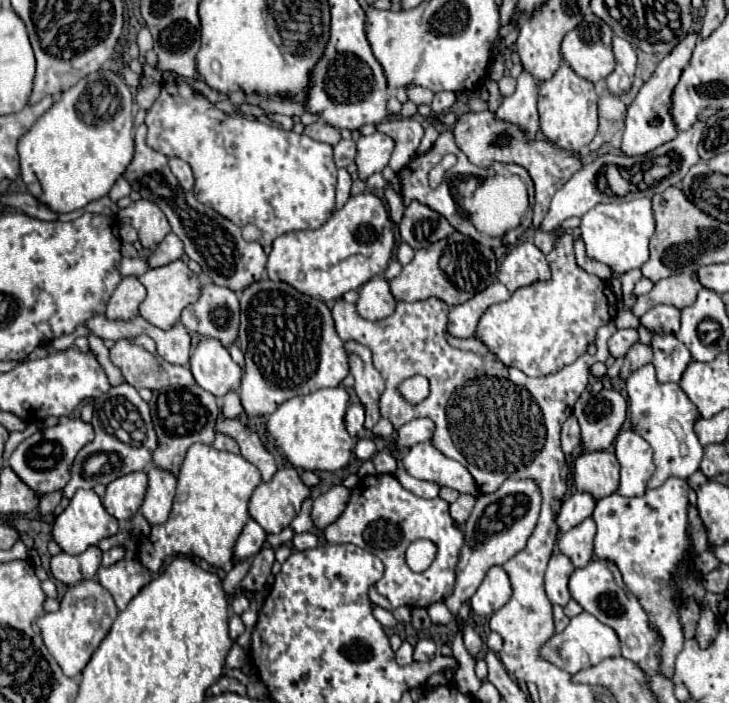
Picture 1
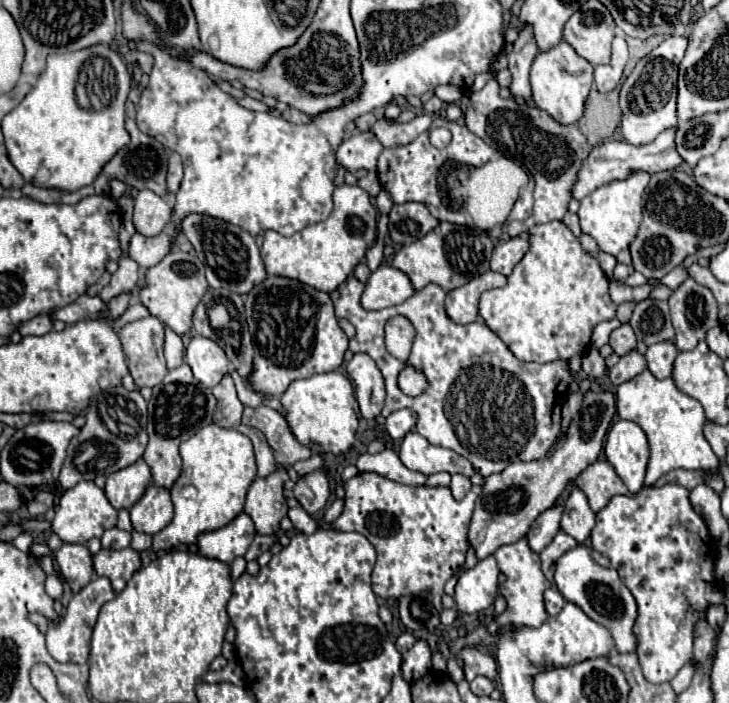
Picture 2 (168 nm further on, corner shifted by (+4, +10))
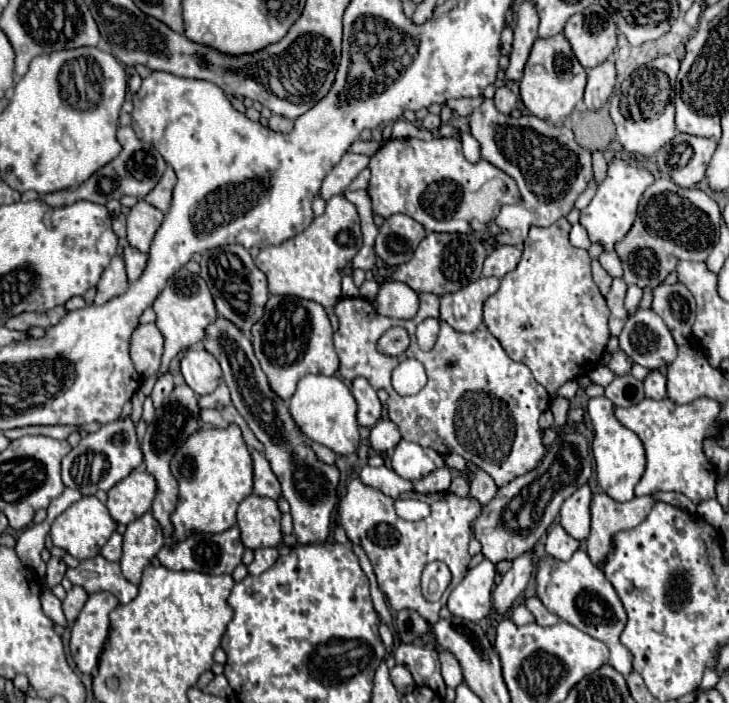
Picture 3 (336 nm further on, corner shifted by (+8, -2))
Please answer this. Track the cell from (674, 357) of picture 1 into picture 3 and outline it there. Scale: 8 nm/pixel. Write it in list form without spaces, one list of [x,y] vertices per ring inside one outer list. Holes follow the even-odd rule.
[[[651,370],[647,374],[647,378],[643,380],[643,386],[645,386],[645,396],[647,398],[661,400],[661,398],[667,396],[667,378],[659,370]]]

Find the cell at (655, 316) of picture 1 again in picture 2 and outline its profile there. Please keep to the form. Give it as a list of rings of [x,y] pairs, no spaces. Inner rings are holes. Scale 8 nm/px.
[[[641,300],[629,320],[639,342],[651,346],[673,340],[675,330],[669,320],[669,306],[663,300]]]

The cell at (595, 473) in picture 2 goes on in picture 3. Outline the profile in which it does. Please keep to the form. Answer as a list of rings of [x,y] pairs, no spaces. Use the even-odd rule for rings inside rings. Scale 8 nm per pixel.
[[[599,492],[591,500],[591,534],[587,538],[587,554],[593,564],[599,564],[611,550],[613,534],[619,530],[635,528],[651,512],[657,500],[651,494],[635,496],[627,504],[621,504]]]

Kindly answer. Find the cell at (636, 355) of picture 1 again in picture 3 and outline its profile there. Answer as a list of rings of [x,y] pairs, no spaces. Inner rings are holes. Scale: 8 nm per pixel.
[[[633,374],[615,376],[615,380],[605,388],[605,396],[615,406],[633,406],[645,398],[643,382],[639,382]]]

